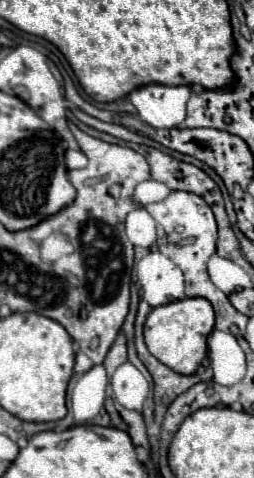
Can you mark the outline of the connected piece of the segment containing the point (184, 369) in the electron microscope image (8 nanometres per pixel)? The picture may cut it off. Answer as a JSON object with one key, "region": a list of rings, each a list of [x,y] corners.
{"region":[[[181,299],[161,307],[155,307],[145,321],[143,333],[151,355],[155,355],[163,365],[179,371],[181,375],[193,375],[207,355],[207,335],[213,331],[215,315],[207,299]]]}

